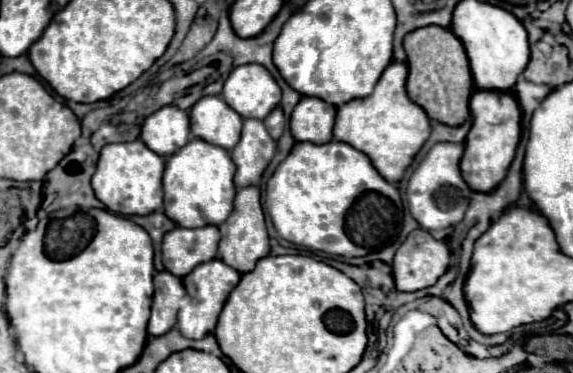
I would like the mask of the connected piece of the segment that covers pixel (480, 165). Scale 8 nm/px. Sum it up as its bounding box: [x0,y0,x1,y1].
[461,91,521,193]

